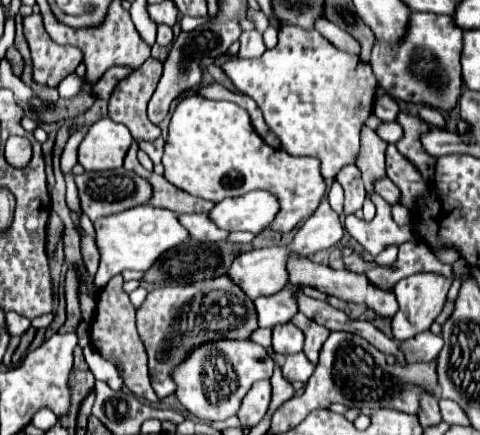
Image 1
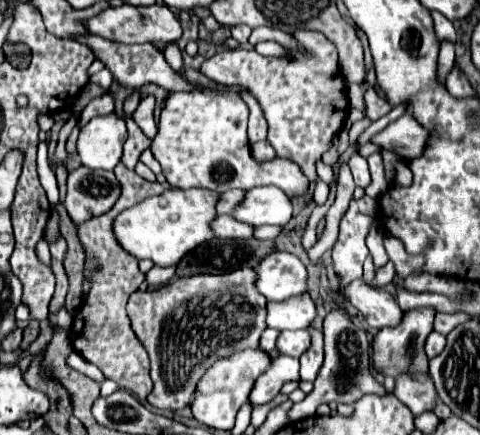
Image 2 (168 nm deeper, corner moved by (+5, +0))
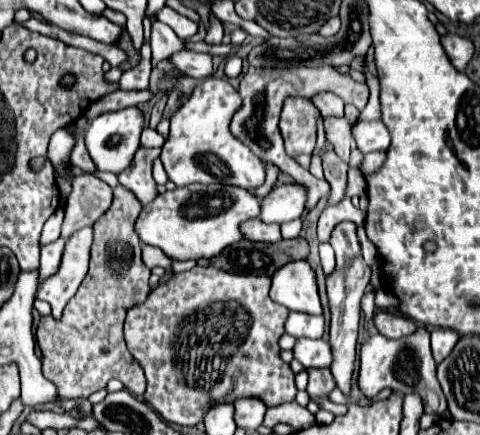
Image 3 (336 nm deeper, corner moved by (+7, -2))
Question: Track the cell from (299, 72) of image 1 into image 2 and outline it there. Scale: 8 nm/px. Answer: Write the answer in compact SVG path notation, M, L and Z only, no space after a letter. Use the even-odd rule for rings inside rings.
M298 29L294 37L302 47L308 49L306 55L290 51L294 61L284 57L262 57L254 49L236 47L206 59L200 71L224 87L240 85L242 89L252 91L268 119L268 143L274 147L276 155L298 163L302 173L310 181L316 181L316 161L330 147L332 137L342 129L350 103L346 85L336 75L338 51L326 39L326 35L320 31Z

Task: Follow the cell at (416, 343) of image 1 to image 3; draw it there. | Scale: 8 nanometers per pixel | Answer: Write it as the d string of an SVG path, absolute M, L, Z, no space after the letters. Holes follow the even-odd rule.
M434 329L430 333L430 337L432 337L432 355L434 355L436 363L440 363L444 357L448 357L448 353L454 349L456 341L460 339L460 335L450 329Z

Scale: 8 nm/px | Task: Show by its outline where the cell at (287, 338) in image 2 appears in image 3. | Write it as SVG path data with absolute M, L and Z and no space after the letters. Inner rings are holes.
M300 337L294 345L294 359L298 359L304 367L330 367L330 345L324 339L308 339Z

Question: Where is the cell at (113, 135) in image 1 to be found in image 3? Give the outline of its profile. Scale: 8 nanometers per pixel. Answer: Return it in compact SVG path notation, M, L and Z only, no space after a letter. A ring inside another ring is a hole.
M136 107L110 111L110 113L102 113L102 115L94 117L90 121L90 127L84 133L84 137L86 137L86 149L88 149L96 169L110 171L110 173L124 171L126 165L130 165L130 161L132 161L132 153L136 153L136 149L140 145L142 129L144 129L144 119Z

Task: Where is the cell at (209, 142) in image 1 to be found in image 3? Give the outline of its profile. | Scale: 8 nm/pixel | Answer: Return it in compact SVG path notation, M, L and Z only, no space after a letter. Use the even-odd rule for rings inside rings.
M208 77L204 83L196 85L190 97L170 117L170 135L162 145L162 165L168 179L176 187L190 183L222 183L242 189L254 189L264 181L264 167L258 157L230 133L230 121L236 111L242 109L242 99L238 91L226 81Z

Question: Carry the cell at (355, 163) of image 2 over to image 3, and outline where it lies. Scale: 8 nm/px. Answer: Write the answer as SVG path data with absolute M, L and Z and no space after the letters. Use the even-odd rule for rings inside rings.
M326 117L324 119L326 127L326 139L332 143L336 155L344 161L350 163L350 123L346 117Z

